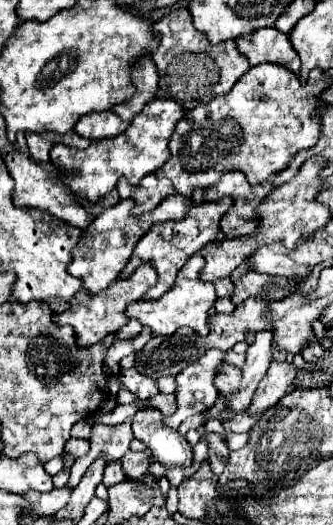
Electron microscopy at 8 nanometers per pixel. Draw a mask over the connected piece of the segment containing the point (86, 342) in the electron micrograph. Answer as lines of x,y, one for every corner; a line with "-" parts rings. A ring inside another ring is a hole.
150,263
146,265
140,265
130,277
126,279
118,279
116,283
112,283
112,287
92,295
88,291
78,291
72,299
72,307
60,315
56,315
56,323
60,325
72,325
74,331
76,331
76,337
80,339
80,345
84,347
90,347
98,341
102,341
108,333
116,333
118,329
122,329
130,317
126,315
126,307
134,301
140,301
144,297
144,293
156,283
156,271

